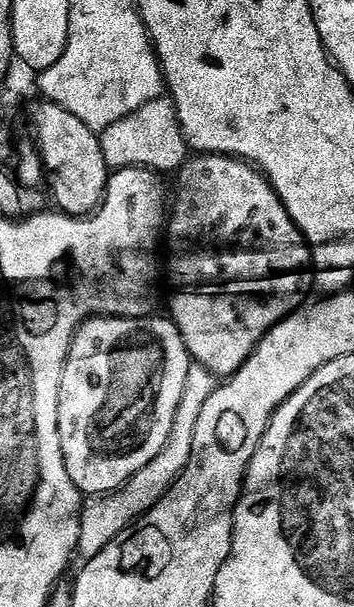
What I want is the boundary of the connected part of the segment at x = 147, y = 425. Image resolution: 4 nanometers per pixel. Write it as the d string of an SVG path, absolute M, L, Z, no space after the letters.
M114 315L94 317L88 319L75 333L71 341L71 349L67 353L67 361L63 369L63 381L59 389L59 441L63 449L63 461L67 465L67 473L71 473L71 481L81 490L82 496L108 495L110 491L119 490L128 479L135 477L143 465L151 465L155 457L167 445L167 437L171 437L171 429L175 425L175 413L179 409L179 401L183 401L183 385L187 382L187 373L191 366L189 350L173 324L172 318L157 319L146 317L143 319L120 319Z

